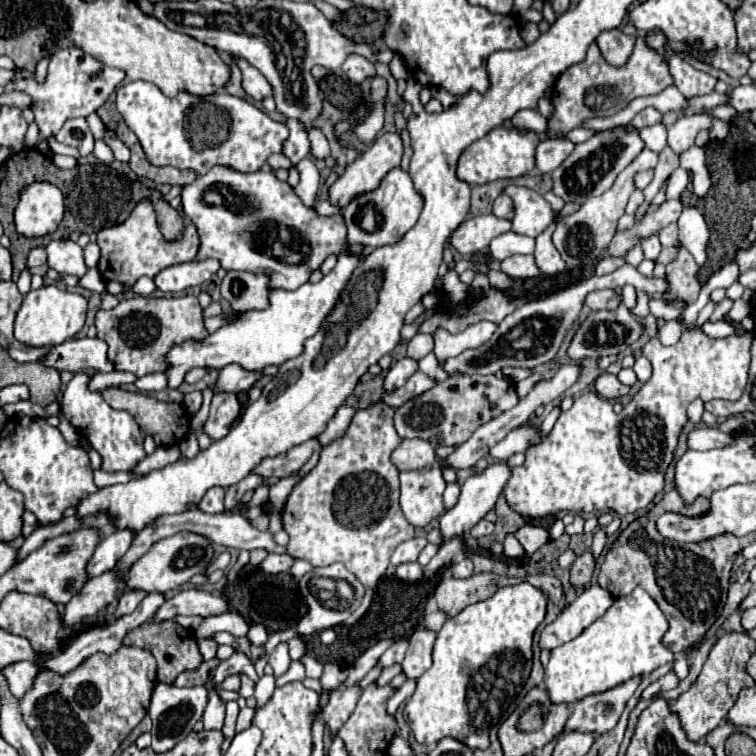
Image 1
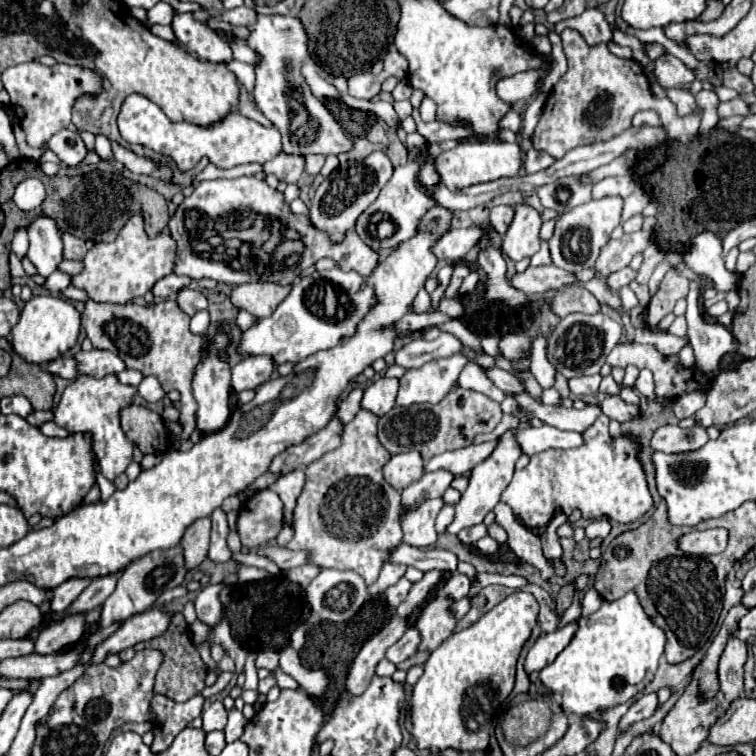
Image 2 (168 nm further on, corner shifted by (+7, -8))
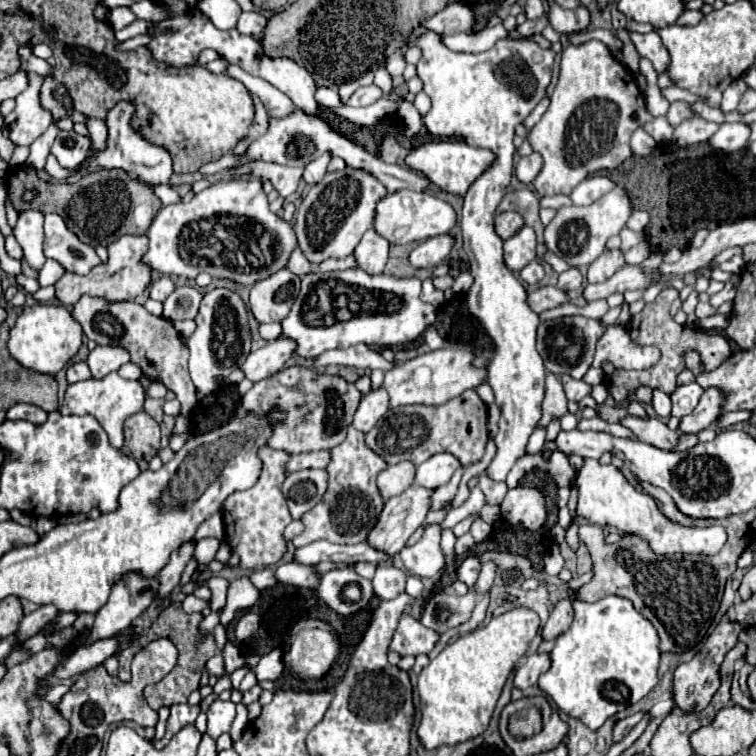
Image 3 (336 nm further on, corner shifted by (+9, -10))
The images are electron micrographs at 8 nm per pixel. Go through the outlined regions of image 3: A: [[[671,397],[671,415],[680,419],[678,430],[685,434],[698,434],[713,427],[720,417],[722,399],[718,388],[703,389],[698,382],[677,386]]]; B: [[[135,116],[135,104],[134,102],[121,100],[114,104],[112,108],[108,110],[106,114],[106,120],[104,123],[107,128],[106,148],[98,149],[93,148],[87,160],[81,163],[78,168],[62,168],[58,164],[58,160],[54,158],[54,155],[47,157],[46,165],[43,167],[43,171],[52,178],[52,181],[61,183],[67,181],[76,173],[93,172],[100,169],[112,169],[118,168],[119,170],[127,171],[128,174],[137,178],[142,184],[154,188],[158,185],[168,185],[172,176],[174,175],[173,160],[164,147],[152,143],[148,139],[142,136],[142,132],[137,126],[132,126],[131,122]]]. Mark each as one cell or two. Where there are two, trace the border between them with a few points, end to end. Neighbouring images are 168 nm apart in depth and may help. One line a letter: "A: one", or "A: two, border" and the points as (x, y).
A: two, border (704, 389), (695, 407), (688, 414), (679, 418)
B: one

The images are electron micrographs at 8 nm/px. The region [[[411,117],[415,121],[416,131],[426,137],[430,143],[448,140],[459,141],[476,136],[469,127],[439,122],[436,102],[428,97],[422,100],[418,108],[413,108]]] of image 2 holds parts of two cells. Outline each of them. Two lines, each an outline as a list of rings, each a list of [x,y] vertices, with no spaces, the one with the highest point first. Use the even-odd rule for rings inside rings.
[[[425,97],[419,106],[420,116],[424,122],[437,121],[437,105],[432,99]]]
[[[419,107],[413,108],[411,117],[415,121],[416,131],[426,137],[428,142],[443,142],[448,140],[461,140],[476,136],[471,128],[462,125],[449,125],[442,122],[424,122],[420,116]]]

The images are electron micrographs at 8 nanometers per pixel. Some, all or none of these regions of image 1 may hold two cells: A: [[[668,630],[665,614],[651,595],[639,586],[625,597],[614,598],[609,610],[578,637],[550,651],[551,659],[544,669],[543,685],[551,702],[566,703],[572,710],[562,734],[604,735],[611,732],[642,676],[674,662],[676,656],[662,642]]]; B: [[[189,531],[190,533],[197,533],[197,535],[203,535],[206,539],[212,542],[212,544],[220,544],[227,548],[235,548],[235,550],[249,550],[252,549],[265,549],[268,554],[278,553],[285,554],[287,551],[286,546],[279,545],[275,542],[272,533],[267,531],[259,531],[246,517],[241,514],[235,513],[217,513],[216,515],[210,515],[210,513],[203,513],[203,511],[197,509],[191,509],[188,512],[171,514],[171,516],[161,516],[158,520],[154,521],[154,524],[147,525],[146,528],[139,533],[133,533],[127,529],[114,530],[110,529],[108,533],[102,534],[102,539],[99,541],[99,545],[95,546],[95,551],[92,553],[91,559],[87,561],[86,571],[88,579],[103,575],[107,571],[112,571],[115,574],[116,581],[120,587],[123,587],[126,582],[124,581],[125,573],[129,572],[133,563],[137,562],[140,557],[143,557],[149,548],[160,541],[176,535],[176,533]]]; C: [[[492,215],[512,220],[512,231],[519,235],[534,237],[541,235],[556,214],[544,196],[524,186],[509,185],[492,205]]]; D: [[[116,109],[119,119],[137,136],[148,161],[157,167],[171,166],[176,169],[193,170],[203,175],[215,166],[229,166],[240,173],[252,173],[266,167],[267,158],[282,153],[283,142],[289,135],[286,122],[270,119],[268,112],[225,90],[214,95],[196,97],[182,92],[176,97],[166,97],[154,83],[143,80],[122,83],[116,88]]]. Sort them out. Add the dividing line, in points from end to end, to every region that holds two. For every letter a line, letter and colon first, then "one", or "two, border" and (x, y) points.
A: two, border (641, 677), (633, 676), (605, 691), (585, 696), (571, 705)
B: two, border (135, 534), (127, 550), (115, 562), (111, 570)
C: two, border (504, 194), (512, 200), (512, 220)
D: one

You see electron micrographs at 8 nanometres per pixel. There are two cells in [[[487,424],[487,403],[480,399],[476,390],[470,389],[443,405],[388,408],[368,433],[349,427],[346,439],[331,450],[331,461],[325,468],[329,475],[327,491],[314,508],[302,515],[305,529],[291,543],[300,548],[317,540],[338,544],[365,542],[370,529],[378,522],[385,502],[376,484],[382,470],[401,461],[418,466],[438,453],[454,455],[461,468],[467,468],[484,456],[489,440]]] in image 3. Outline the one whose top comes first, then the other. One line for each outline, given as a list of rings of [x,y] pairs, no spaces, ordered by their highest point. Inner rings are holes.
[[[476,390],[464,391],[458,397],[438,406],[413,404],[388,408],[373,429],[365,433],[365,442],[389,465],[410,461],[420,465],[432,455],[450,453],[461,464],[461,468],[478,463],[484,456],[489,440],[488,408]]]
[[[349,427],[346,439],[331,450],[331,461],[325,468],[329,475],[327,491],[314,508],[302,515],[305,529],[291,543],[300,548],[317,540],[338,544],[365,542],[384,506],[376,478],[386,467],[384,459],[367,447],[365,433]]]

